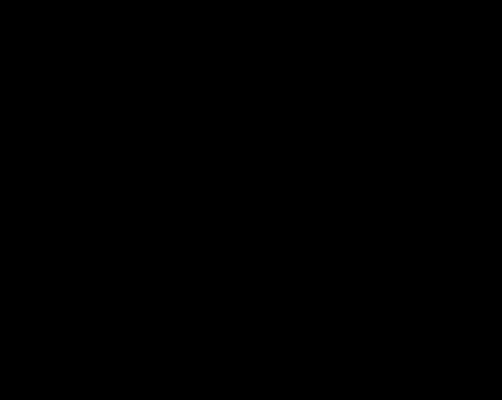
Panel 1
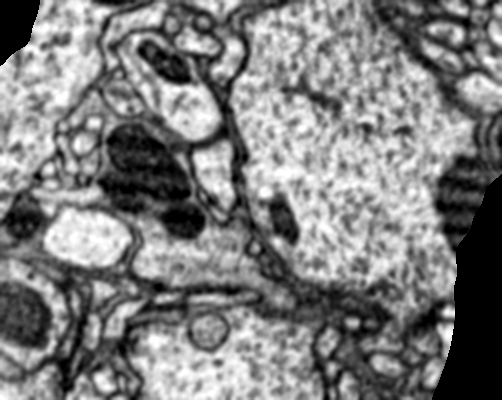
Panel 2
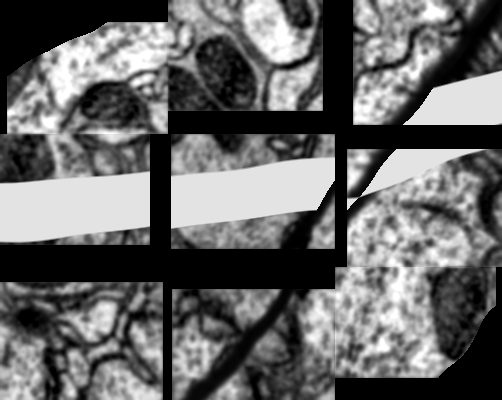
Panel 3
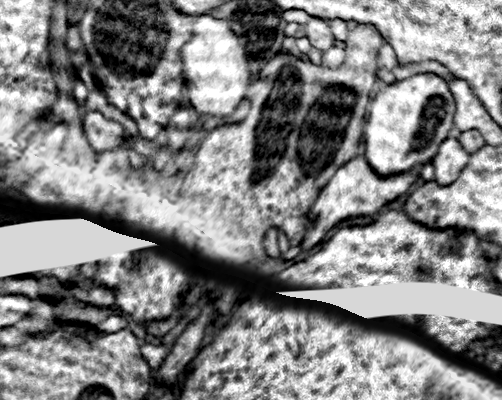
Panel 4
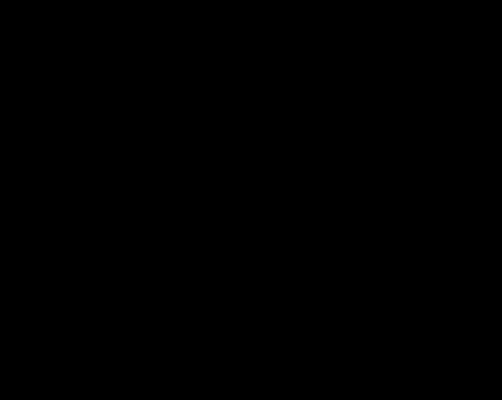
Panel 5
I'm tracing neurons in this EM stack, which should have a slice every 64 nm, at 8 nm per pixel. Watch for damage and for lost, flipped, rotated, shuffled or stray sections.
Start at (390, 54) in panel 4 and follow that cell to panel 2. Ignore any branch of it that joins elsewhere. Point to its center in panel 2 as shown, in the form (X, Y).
(121, 95)

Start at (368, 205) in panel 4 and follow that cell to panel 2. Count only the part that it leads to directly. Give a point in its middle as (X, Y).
(213, 164)

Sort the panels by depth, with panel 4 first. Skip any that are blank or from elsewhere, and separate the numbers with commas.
4, 3, 2

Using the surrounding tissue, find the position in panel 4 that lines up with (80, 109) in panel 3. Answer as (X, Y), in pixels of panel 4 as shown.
(232, 3)

